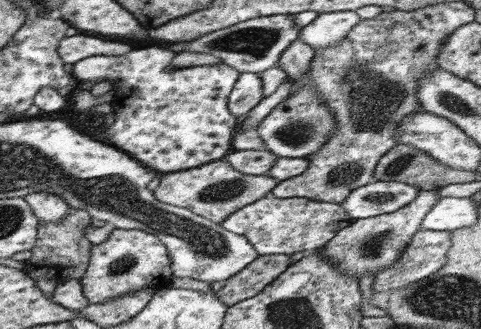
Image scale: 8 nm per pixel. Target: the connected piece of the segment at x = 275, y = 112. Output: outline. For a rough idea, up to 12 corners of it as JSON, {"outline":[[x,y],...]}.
{"outline":[[312,86],[298,88],[257,127],[278,158],[319,151],[336,128]]}

